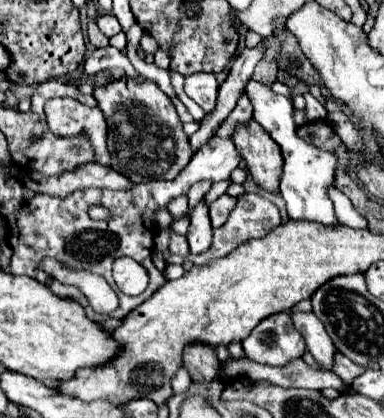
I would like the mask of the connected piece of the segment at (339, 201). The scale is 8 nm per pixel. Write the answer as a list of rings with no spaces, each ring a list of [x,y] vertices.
[[[334,190],[334,192],[330,194],[330,198],[332,198],[334,206],[336,206],[336,216],[340,218],[340,224],[344,224],[344,226],[348,226],[348,228],[354,228],[354,230],[366,230],[366,228],[368,228],[366,218],[360,216],[360,214],[354,210],[352,202],[350,202],[340,190]]]

